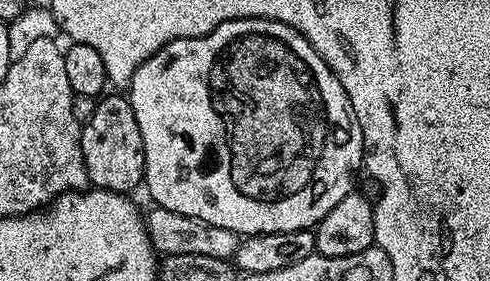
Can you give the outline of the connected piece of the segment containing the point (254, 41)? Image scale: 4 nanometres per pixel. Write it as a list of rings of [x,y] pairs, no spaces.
[[[239,18],[218,24],[214,32],[197,38],[170,40],[150,60],[134,72],[126,90],[128,103],[134,108],[134,120],[138,120],[138,132],[142,132],[144,145],[144,181],[148,194],[156,206],[206,224],[218,224],[218,228],[230,228],[230,232],[241,236],[249,234],[273,234],[274,232],[298,232],[312,230],[342,200],[342,196],[353,193],[352,181],[362,170],[364,161],[364,137],[362,128],[352,111],[350,100],[338,84],[334,72],[314,52],[311,44],[296,30],[291,30],[281,22],[271,22],[265,18]]]

